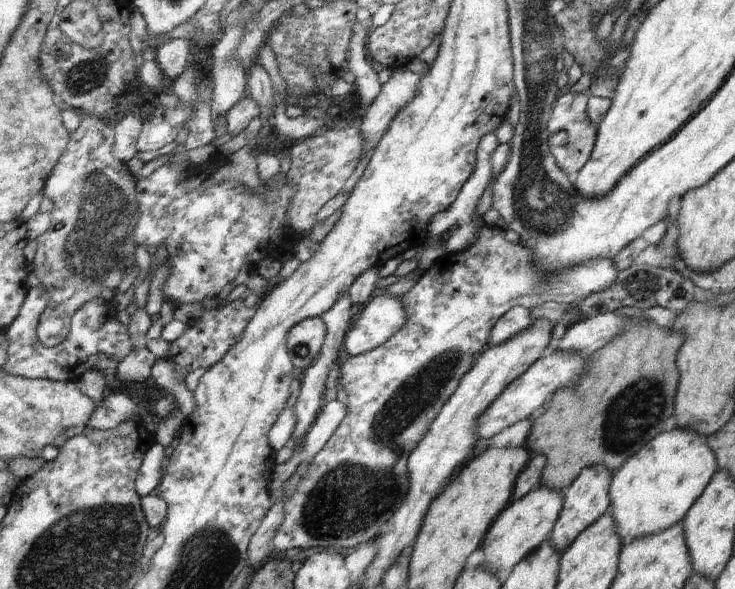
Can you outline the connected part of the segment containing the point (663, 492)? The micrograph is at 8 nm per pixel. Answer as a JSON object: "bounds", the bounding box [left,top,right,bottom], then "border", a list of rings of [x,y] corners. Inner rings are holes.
{"bounds":[610,426,717,543],"border":[[[673,426],[670,431],[650,440],[634,457],[628,458],[613,473],[610,486],[610,512],[616,518],[622,542],[630,543],[637,537],[669,529],[681,521],[717,468],[713,455],[701,442],[699,433],[687,427]]]}

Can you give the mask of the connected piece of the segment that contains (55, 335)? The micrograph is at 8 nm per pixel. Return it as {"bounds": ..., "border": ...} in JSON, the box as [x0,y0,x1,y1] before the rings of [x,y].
{"bounds":[30,115,141,347],"border":[[[83,115],[81,126],[70,135],[70,144],[67,147],[65,153],[63,153],[62,158],[59,160],[57,166],[54,168],[54,172],[50,174],[47,179],[46,188],[44,189],[44,194],[53,202],[53,211],[50,213],[52,216],[52,225],[47,232],[44,232],[37,239],[37,250],[34,257],[33,263],[30,269],[39,278],[40,284],[43,284],[47,291],[50,292],[50,303],[42,312],[40,323],[38,326],[38,337],[40,341],[48,347],[56,347],[63,341],[67,340],[72,329],[72,318],[74,314],[78,312],[86,302],[93,300],[94,298],[101,297],[103,286],[109,288],[111,291],[115,291],[117,286],[121,284],[121,280],[124,277],[124,268],[131,263],[135,263],[135,248],[139,245],[134,239],[135,227],[138,225],[141,209],[136,201],[136,194],[138,192],[138,185],[135,176],[129,172],[129,168],[124,162],[121,162],[114,155],[114,144],[116,141],[116,132],[114,128],[106,125],[100,117],[92,117],[91,115]]]}

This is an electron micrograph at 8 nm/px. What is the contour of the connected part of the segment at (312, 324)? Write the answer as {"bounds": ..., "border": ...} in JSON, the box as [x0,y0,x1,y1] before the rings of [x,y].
{"bounds":[288,317,327,372],"border":[[[321,317],[307,319],[291,329],[288,351],[297,370],[304,372],[318,360],[326,336],[327,325]]]}

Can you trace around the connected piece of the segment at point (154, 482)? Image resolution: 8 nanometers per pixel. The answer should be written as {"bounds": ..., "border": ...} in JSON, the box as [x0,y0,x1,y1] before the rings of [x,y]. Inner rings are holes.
{"bounds":[135,442,169,497],"border":[[[157,442],[147,451],[135,481],[136,489],[142,497],[157,493],[169,454],[169,448]]]}

